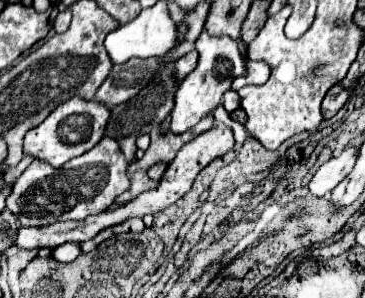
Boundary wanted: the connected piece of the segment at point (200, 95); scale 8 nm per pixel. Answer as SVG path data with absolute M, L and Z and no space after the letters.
M203 31L195 43L195 49L199 51L199 63L195 71L185 77L185 81L179 85L175 93L175 109L173 109L171 125L169 125L173 133L185 133L187 129L195 127L201 117L215 111L215 107L221 103L223 93L231 87L231 81L247 73L243 57L239 53L239 45L231 37L225 37L225 35L213 37Z

